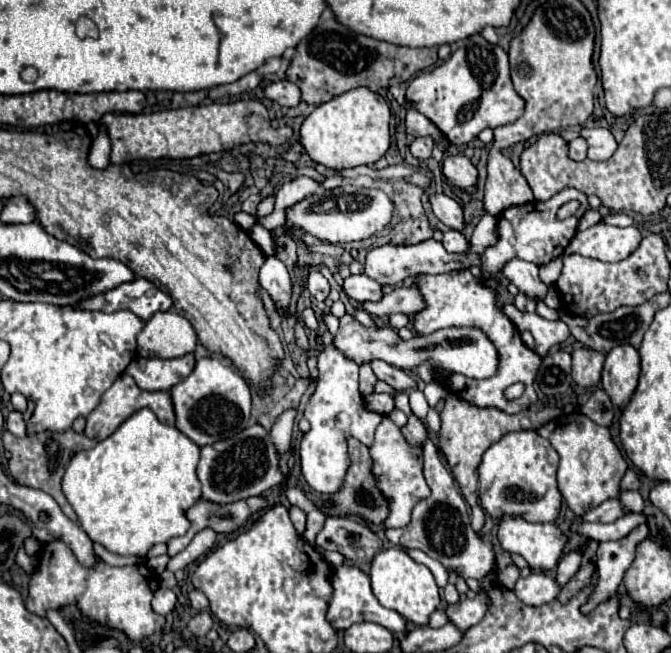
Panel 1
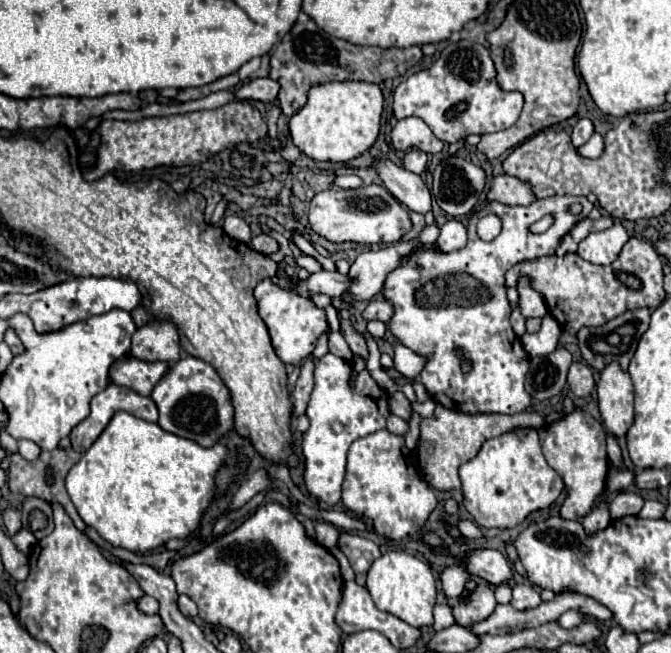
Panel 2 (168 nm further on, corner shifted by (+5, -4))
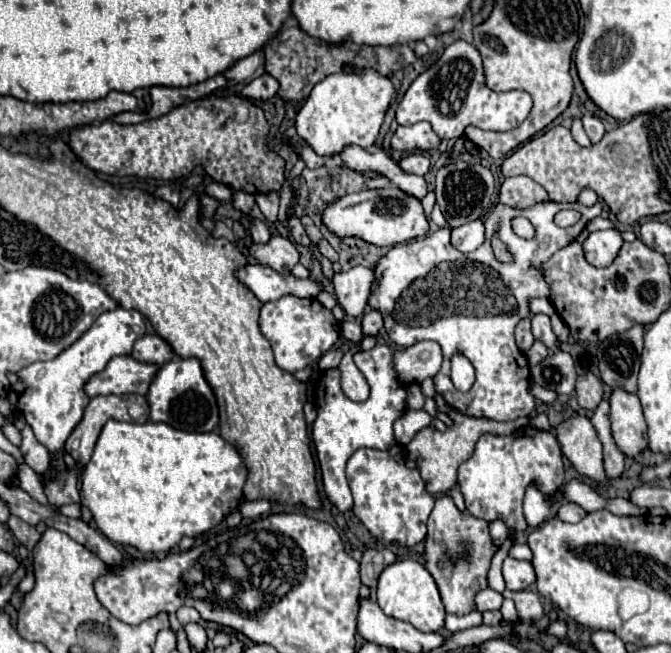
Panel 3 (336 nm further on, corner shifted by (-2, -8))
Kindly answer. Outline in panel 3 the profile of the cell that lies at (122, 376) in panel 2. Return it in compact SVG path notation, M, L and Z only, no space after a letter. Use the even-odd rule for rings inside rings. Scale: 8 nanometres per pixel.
M116 356L108 362L108 366L100 374L94 374L84 384L84 392L90 398L94 398L98 394L146 394L156 372L158 372L158 366L154 366L154 364L136 362L132 356Z

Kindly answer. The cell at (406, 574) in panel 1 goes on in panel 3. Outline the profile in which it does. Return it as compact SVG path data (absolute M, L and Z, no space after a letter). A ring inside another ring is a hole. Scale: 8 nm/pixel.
M400 560L388 566L378 578L378 606L386 616L404 620L420 632L438 632L444 626L446 610L432 574L416 560Z

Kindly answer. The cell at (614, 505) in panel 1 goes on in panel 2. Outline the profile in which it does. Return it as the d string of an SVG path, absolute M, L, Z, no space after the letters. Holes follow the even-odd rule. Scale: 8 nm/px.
M621 492L609 502L609 514L611 520L623 518L623 516L635 516L643 506L643 498L633 492Z

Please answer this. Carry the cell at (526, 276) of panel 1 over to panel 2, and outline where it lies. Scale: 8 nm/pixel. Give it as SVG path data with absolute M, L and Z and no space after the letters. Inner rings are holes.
M521 276L517 280L517 292L519 292L519 308L525 318L535 318L535 316L547 314L545 300L541 298L541 294L537 294L537 290L533 290L529 276Z

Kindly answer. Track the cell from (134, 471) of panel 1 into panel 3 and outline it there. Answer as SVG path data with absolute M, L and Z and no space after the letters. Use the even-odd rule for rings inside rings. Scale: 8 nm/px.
M108 420L98 436L94 454L90 458L90 462L84 466L82 472L82 504L90 508L98 528L102 530L102 534L106 538L110 538L114 544L124 544L124 546L134 546L140 552L168 552L170 548L174 548L184 536L198 536L210 528L214 528L216 524L220 524L242 500L242 486L246 482L246 466L242 462L242 458L238 456L238 452L234 450L234 446L230 446L220 434L216 432L208 432L208 434L196 434L196 432L186 432L186 430L176 430L164 422L144 422L144 424L136 424L136 422L118 422L118 420Z

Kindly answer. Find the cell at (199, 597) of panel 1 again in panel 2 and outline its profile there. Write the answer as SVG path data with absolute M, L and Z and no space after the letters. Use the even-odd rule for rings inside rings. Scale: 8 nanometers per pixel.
M179 596L179 610L183 612L183 616L189 616L189 618L197 618L199 610L197 610L197 604L189 598L189 596Z

